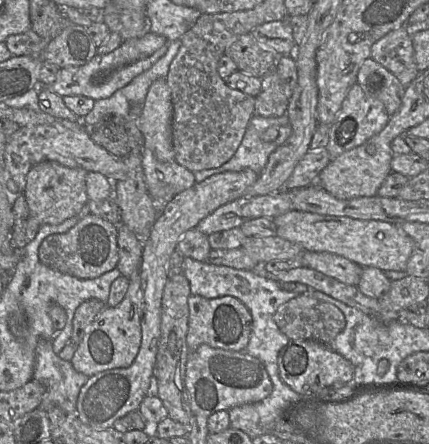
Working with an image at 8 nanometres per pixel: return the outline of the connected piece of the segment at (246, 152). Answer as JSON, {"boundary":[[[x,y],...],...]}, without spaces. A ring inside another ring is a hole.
{"boundary":[[[286,114],[279,117],[253,115],[246,127],[242,142],[231,159],[220,167],[193,172],[195,182],[200,183],[215,174],[227,171],[238,172],[247,168],[260,174],[270,154],[278,147],[275,141],[263,141],[262,134],[270,127],[278,129],[283,125],[289,125],[289,118]]]}

